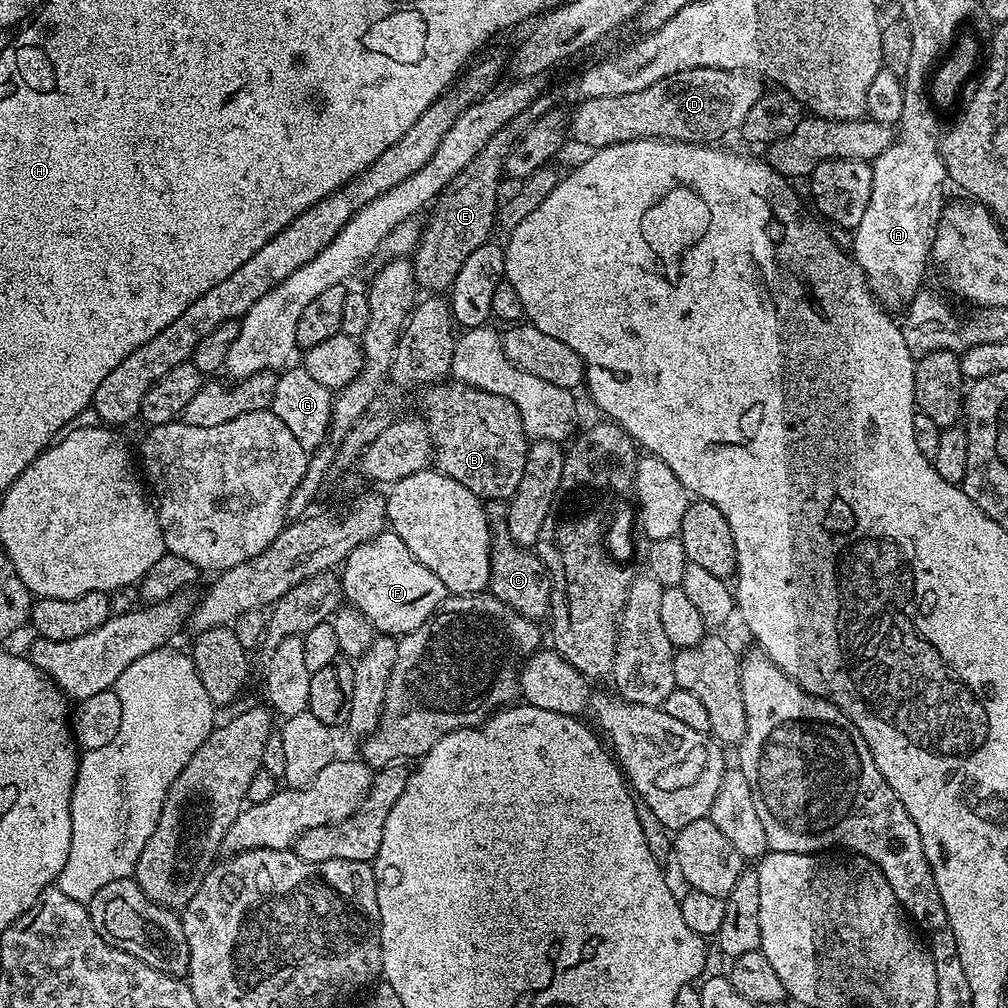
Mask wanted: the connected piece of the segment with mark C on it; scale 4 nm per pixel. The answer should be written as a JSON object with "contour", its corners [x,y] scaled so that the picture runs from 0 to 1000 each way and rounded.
{"contour":[[[486,496],[480,501],[480,509],[484,511],[484,526],[488,531],[486,546],[486,573],[484,583],[487,590],[493,591],[502,601],[514,605],[522,613],[536,617],[545,610],[545,599],[548,593],[548,578],[544,575],[544,567],[531,547],[521,541],[512,540],[506,534],[504,525],[504,501],[499,496]]]}

